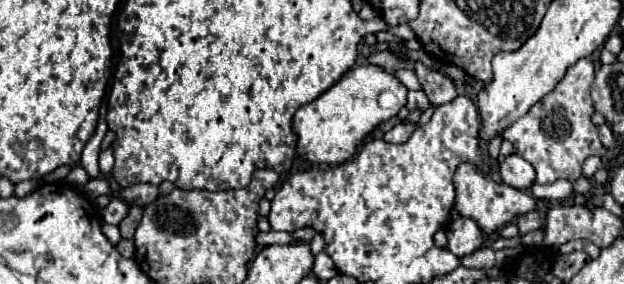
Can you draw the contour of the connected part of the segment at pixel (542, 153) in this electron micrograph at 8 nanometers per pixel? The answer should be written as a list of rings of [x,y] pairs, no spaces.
[[[580,58],[566,70],[564,78],[552,92],[548,92],[530,108],[526,116],[518,118],[502,132],[502,136],[514,144],[516,154],[534,166],[536,184],[552,184],[558,178],[574,182],[580,178],[582,164],[588,156],[604,156],[606,148],[598,138],[598,128],[590,120],[594,114],[594,104],[590,98],[594,72],[596,68],[592,58]]]

